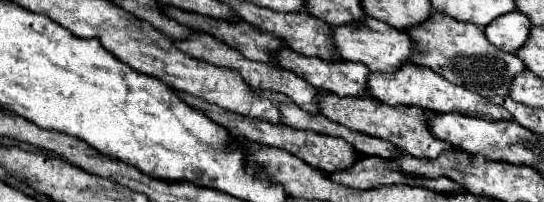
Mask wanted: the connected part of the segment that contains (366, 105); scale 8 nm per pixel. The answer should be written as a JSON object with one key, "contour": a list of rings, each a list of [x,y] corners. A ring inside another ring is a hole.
{"contour":[[[319,92],[321,94],[321,114],[327,116],[329,120],[333,122],[339,122],[355,132],[365,132],[369,136],[375,136],[375,138],[383,138],[383,140],[389,140],[393,142],[395,146],[399,148],[405,148],[411,156],[415,158],[437,158],[441,152],[447,152],[447,150],[453,150],[451,144],[435,138],[427,124],[425,124],[425,116],[423,116],[423,110],[421,108],[411,108],[411,106],[389,106],[385,102],[379,102],[379,100],[373,100],[373,98],[337,98],[335,94],[329,94],[329,92]]]}

